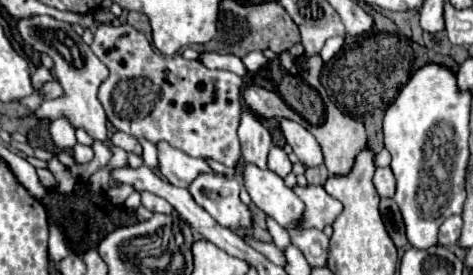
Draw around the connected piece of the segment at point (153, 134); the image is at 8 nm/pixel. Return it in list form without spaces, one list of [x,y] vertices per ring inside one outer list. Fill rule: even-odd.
[[[99,24],[91,50],[109,68],[107,80],[99,86],[99,100],[105,108],[109,122],[117,130],[135,138],[147,138],[153,144],[157,144],[159,140],[167,140],[171,146],[183,150],[189,156],[213,158],[229,168],[235,166],[237,158],[241,156],[237,138],[239,114],[243,108],[243,100],[239,96],[243,88],[241,76],[227,70],[209,70],[199,60],[185,60],[181,54],[163,56],[155,52],[149,40],[131,24]]]

